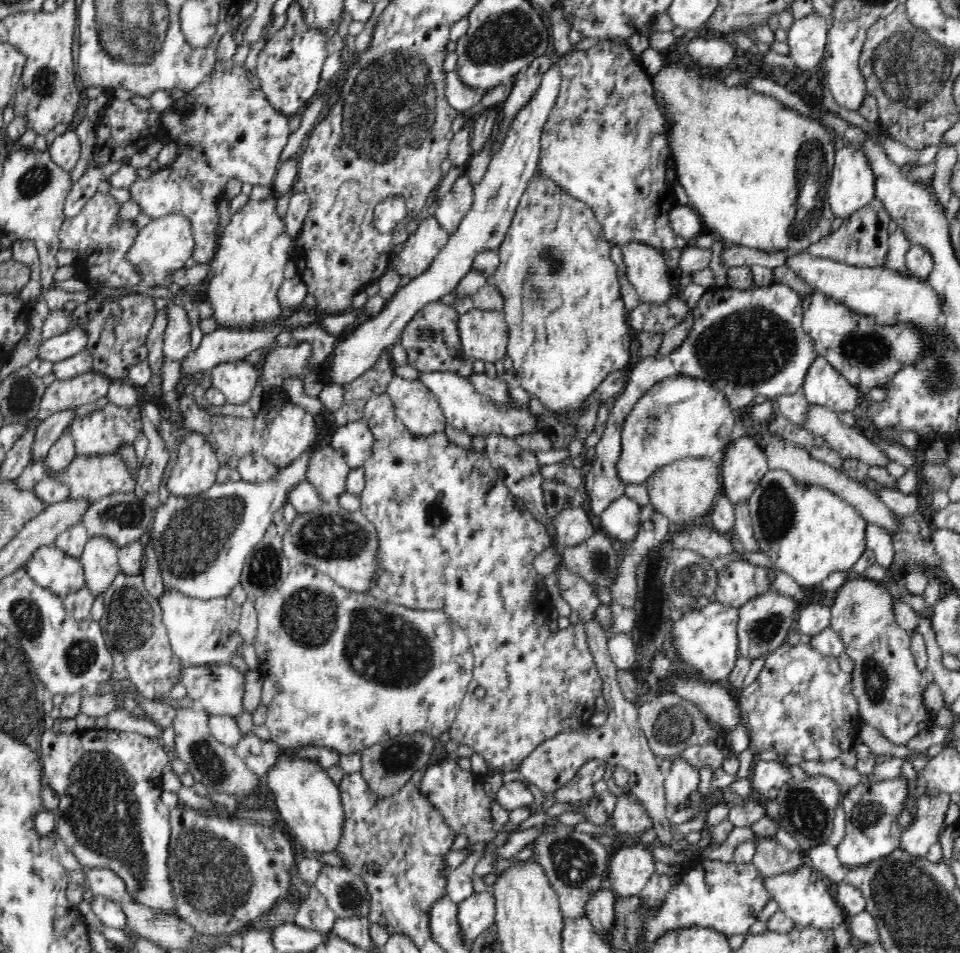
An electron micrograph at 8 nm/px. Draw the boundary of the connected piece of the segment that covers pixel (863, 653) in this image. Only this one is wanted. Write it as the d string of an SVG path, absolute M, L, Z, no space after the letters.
M853 577L839 589L831 606L830 626L839 634L844 643L845 652L854 661L852 672L852 691L858 702L858 713L863 723L874 726L880 734L894 745L907 745L908 742L925 729L935 726L933 713L924 705L924 692L931 683L935 683L932 673L921 672L910 648L910 637L895 622L894 598L884 587L872 579Z

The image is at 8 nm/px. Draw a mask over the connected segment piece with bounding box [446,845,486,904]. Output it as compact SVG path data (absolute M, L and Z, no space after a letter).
M478 846L478 849L473 847L472 852L469 851L469 855L466 860L458 868L448 872L446 882L446 894L450 900L453 900L456 904L464 902L471 894L474 894L474 888L472 887L472 879L475 876L474 868L480 858L484 854L484 847Z

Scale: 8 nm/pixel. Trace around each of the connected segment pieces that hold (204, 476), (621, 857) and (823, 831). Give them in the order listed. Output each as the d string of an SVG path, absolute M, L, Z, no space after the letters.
M186 432L173 459L172 474L165 485L176 496L197 495L208 490L221 466L212 445L201 432Z
M626 844L611 854L605 874L611 890L621 897L640 894L655 871L656 858L644 846Z
M825 775L800 778L790 777L777 794L776 803L780 807L780 819L787 830L800 844L804 852L822 842L828 842L833 829L835 808L838 805L838 785L834 779Z

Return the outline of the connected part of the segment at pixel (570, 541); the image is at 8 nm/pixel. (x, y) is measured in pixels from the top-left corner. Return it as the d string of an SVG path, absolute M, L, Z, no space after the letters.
M582 505L562 510L554 518L553 524L563 547L578 546L595 533L594 526L590 523L590 518Z

